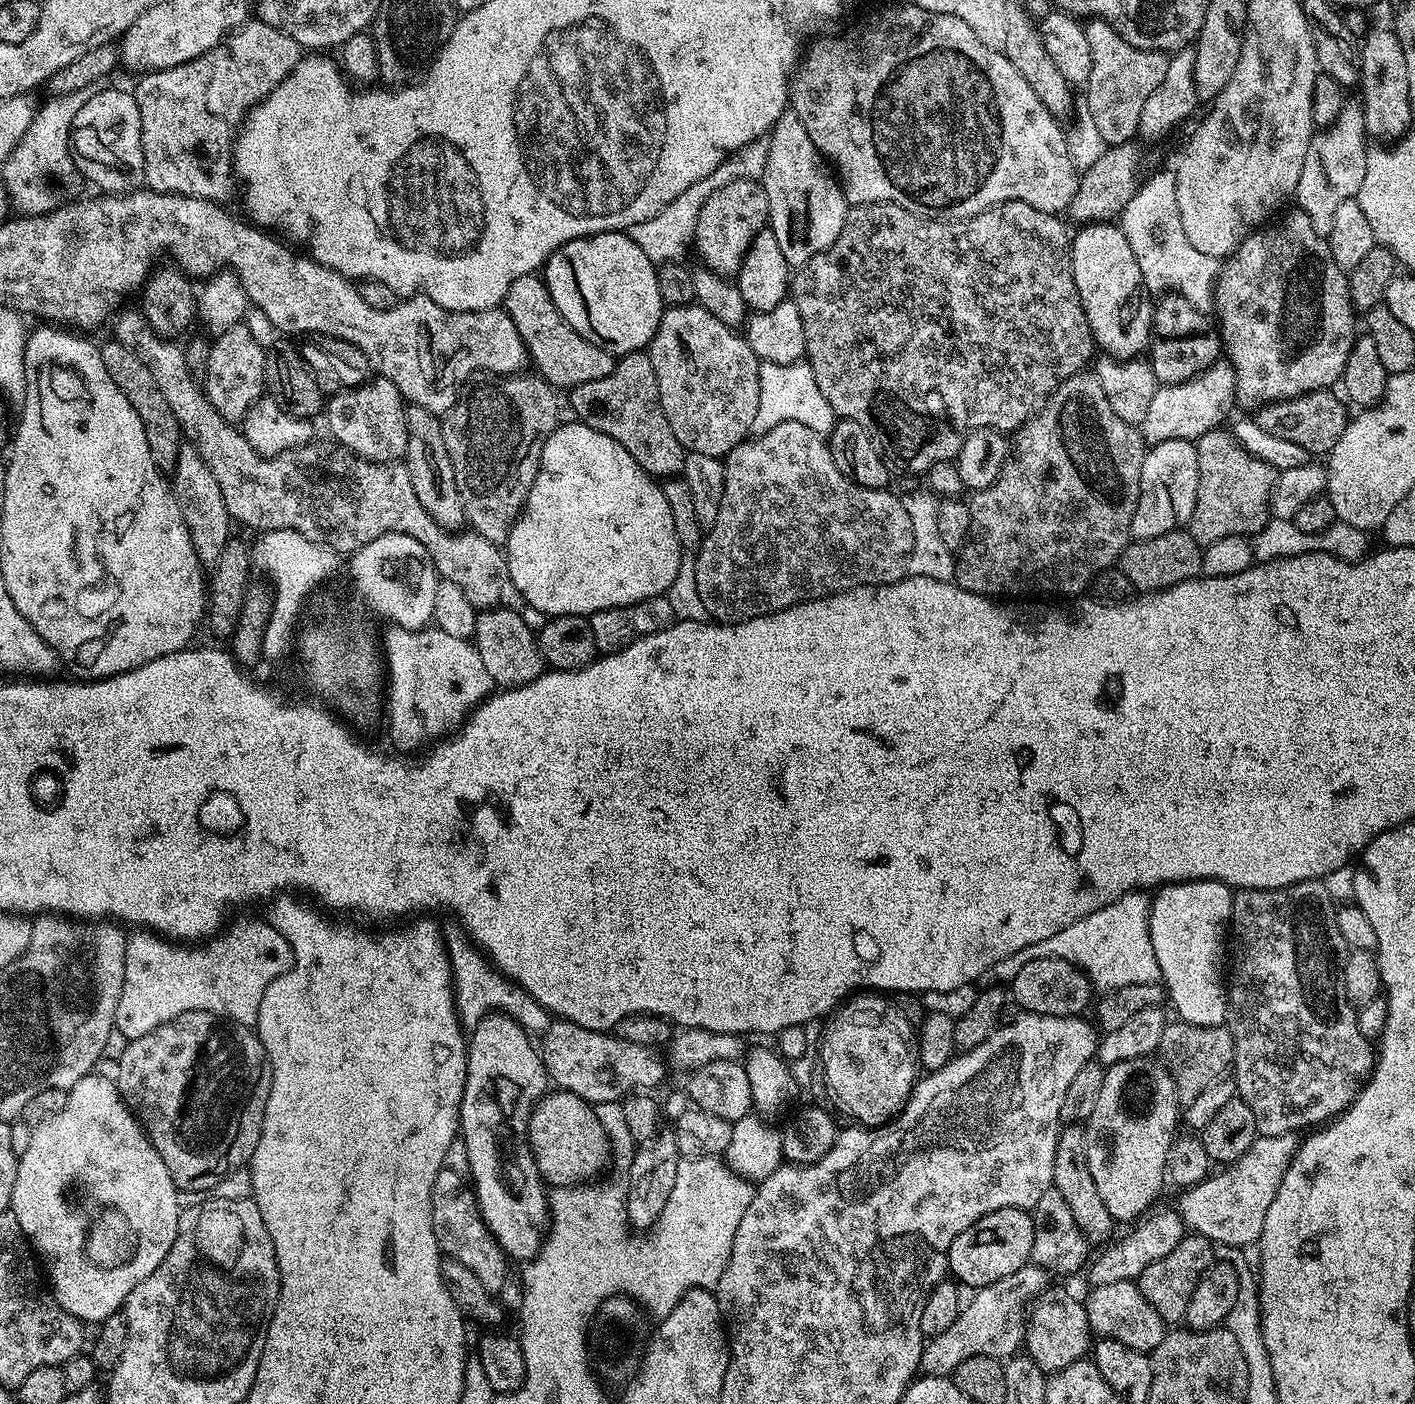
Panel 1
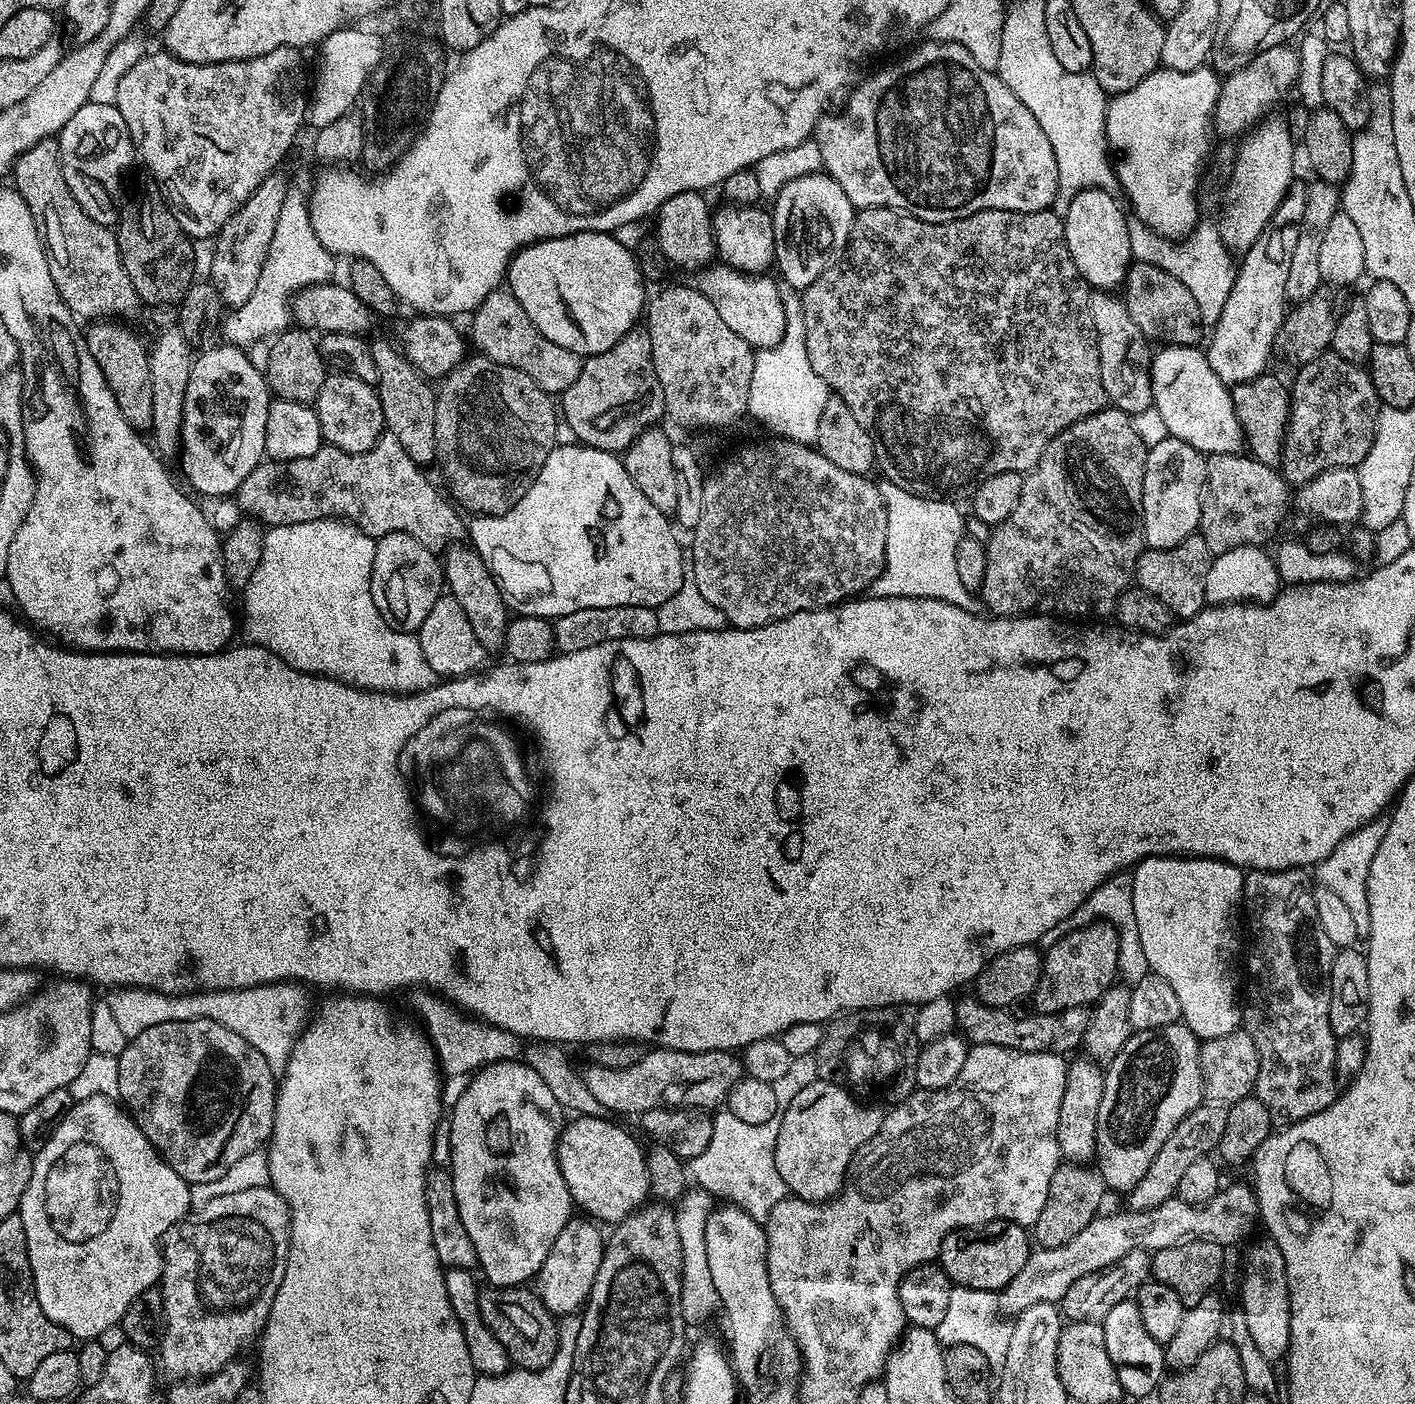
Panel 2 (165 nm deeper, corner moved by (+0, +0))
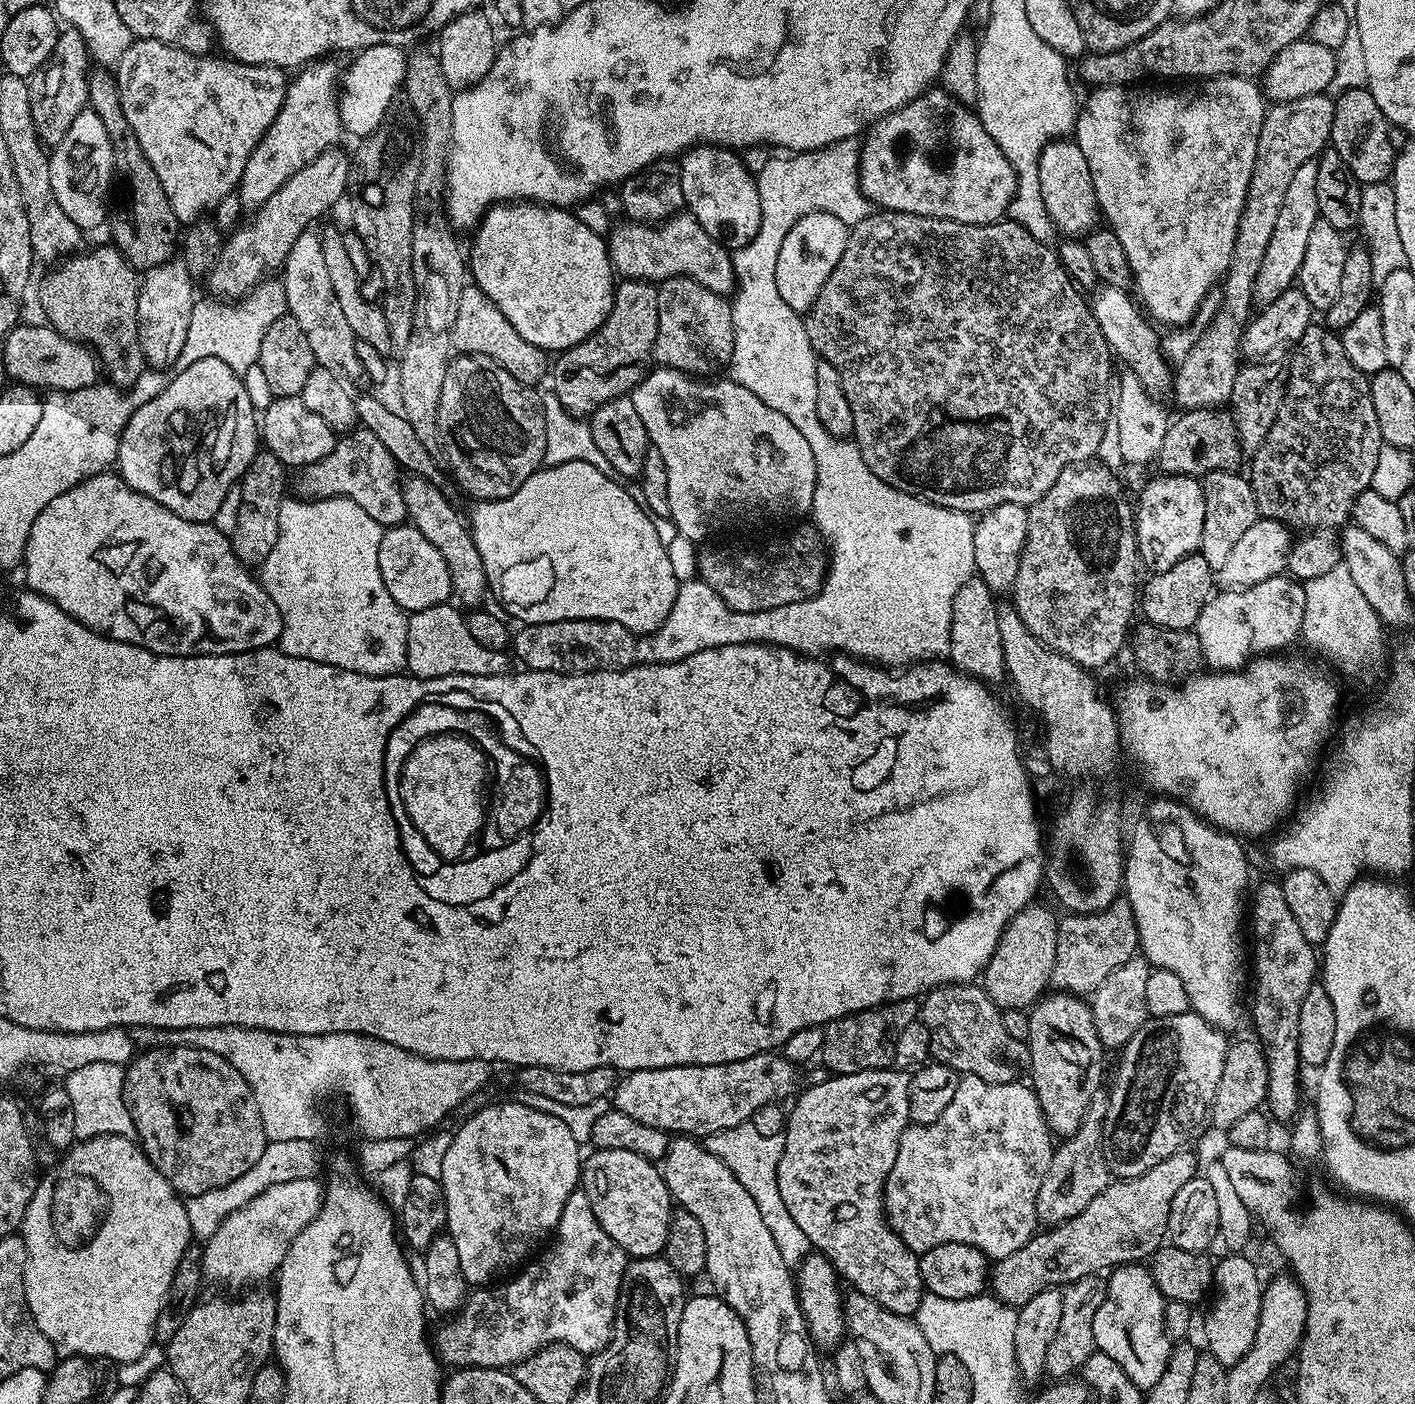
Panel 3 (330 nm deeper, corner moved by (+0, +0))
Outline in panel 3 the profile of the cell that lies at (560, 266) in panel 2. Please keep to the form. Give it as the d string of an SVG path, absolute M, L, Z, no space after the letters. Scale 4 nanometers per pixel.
M505 202L485 212L474 235L472 256L470 252L471 279L475 287L481 288L486 298L506 314L506 322L510 322L526 342L534 342L534 346L549 354L559 354L597 332L602 322L606 322L617 285L612 259L608 256L605 237L594 234L575 211L535 202Z

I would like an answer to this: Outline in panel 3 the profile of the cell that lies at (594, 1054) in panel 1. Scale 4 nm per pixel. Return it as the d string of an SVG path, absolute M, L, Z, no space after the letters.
M773 1050L729 1064L687 1064L654 1070L634 1070L619 1077L614 1089L614 1108L622 1114L630 1114L630 1118L636 1119L637 1122L654 1126L669 1134L705 1138L715 1132L751 1121L752 1115L762 1106L784 1102L788 1095L793 1095L792 1087L796 1082L798 1084L797 1065L790 1063L779 1051Z

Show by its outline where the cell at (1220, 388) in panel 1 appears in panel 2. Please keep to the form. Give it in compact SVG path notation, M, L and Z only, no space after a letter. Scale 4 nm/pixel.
M1293 183L1282 198L1278 210L1274 210L1268 227L1262 230L1258 242L1243 253L1240 269L1235 269L1228 286L1226 304L1222 314L1211 325L1212 341L1206 347L1208 362L1214 374L1226 386L1250 382L1265 375L1268 359L1274 356L1276 335L1286 315L1286 277L1290 274L1290 258L1294 254L1294 242L1302 214L1306 214L1307 187Z

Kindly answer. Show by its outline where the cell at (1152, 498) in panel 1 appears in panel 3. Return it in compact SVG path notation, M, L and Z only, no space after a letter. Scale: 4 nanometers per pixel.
M1156 474L1156 477L1140 492L1140 501L1134 504L1136 522L1136 550L1141 565L1148 567L1149 573L1170 570L1174 562L1182 562L1182 558L1199 553L1202 542L1202 522L1206 518L1206 502L1204 501L1204 485L1194 476L1170 476Z

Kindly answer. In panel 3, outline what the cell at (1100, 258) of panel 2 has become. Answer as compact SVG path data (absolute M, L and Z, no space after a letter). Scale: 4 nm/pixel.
M1061 138L1045 146L1040 155L1040 185L1042 186L1042 202L1046 206L1048 216L1057 233L1065 232L1063 235L1068 238L1084 238L1097 227L1102 213L1096 202L1094 182L1090 178L1090 166L1075 139Z

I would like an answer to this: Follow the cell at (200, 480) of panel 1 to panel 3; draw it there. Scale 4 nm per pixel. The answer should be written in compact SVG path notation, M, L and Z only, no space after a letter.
M173 258L167 260L162 266L151 269L148 277L140 280L140 293L138 294L138 342L142 346L147 367L152 370L168 370L171 364L175 365L182 354L182 346L186 346L186 332L190 330L190 314L196 305L198 293L192 289L194 277L188 273L183 259Z

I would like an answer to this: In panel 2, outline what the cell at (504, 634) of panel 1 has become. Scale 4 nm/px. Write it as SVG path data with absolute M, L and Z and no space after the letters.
M457 542L449 544L444 549L442 567L447 591L456 599L458 606L466 610L466 618L470 618L470 626L474 626L474 635L478 637L478 642L482 642L485 653L499 653L504 646L510 609L505 604L500 587L496 585L496 579L492 577L492 572L486 566L486 562L482 562L475 548L464 542Z

